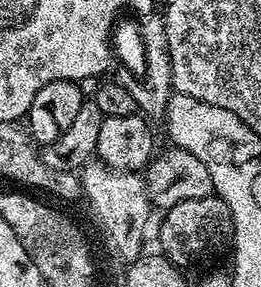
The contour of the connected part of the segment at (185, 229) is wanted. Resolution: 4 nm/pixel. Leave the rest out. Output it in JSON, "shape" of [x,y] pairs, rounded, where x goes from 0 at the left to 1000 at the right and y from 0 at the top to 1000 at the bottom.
{"shape":[[[828,679],[766,693],[705,693],[705,707],[674,707],[617,753],[621,787],[605,798],[605,840],[621,850],[617,878],[663,923],[686,930],[797,906],[862,854],[870,864],[897,819],[889,735],[874,735],[874,707],[858,707],[858,693]]]}

